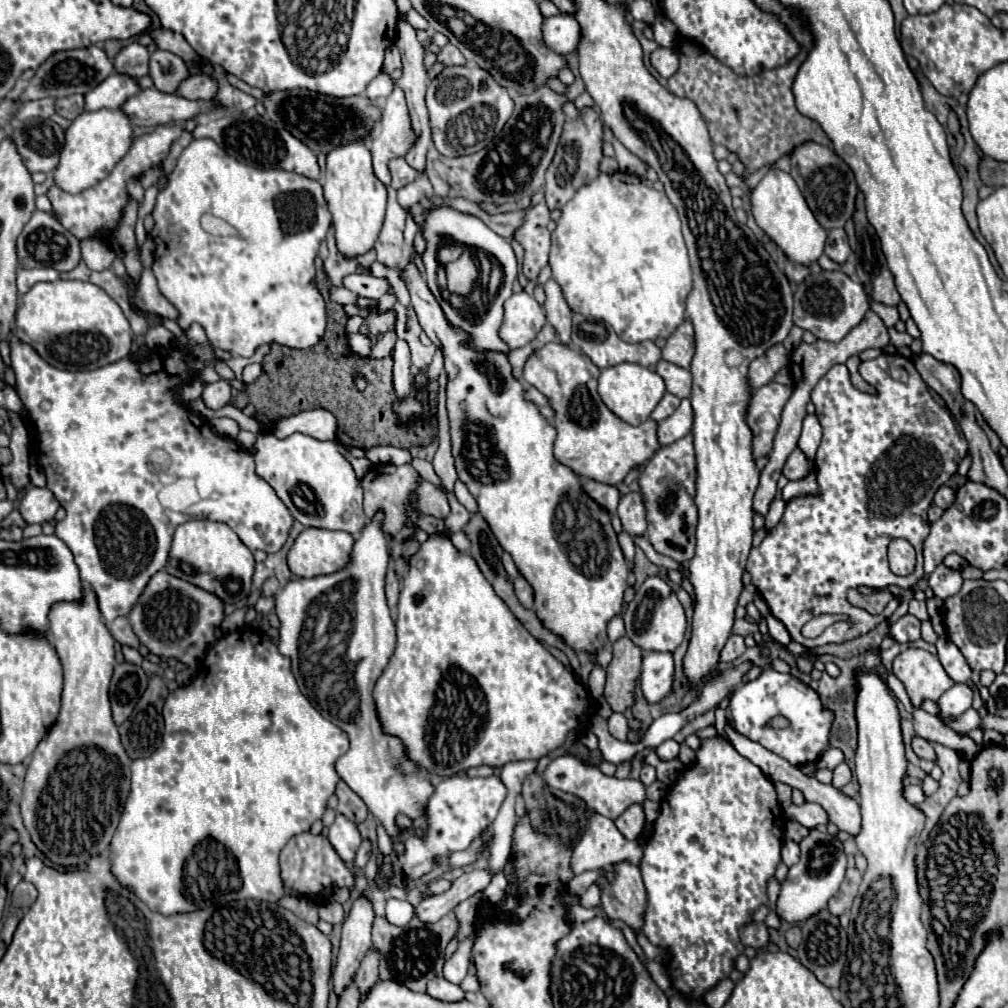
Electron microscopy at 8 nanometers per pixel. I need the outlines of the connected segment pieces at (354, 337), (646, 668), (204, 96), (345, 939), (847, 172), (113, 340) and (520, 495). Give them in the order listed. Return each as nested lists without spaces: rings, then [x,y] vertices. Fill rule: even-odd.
[[[347,334],[347,340],[349,340],[349,348],[353,354],[357,356],[367,356],[369,350],[371,350],[371,340],[363,334]]]
[[[649,652],[643,658],[639,676],[641,692],[649,704],[657,704],[673,692],[673,654],[671,652]]]
[[[197,74],[197,76],[191,76],[189,80],[185,80],[179,86],[177,94],[185,96],[189,100],[211,100],[211,98],[215,98],[217,88],[219,88],[219,84],[215,78],[205,76],[205,74]]]
[[[357,898],[353,908],[343,924],[341,948],[337,954],[335,970],[333,970],[333,990],[337,996],[353,984],[357,964],[361,964],[361,956],[371,948],[371,924],[373,924],[373,908],[367,898]]]
[[[805,142],[797,146],[791,156],[791,176],[797,182],[797,186],[803,190],[803,196],[811,212],[825,230],[845,226],[855,208],[857,182],[851,168],[833,152],[833,148],[821,146],[817,142]]]
[[[79,280],[39,282],[21,296],[15,316],[17,336],[61,370],[97,370],[131,354],[133,334],[119,304],[101,288]]]
[[[413,262],[403,270],[403,278],[411,292],[411,306],[419,318],[421,328],[431,342],[443,352],[443,368],[447,372],[447,416],[451,432],[451,452],[459,480],[469,488],[479,504],[481,516],[487,520],[491,532],[505,552],[509,552],[519,572],[535,590],[535,612],[557,636],[561,636],[577,652],[591,652],[607,644],[607,624],[621,612],[623,592],[627,588],[627,564],[613,532],[607,510],[603,510],[583,490],[581,478],[557,462],[553,456],[555,428],[545,420],[539,408],[525,398],[525,388],[513,376],[507,354],[481,352],[469,342],[471,336],[463,328],[453,328],[445,320],[441,306],[429,292]]]

